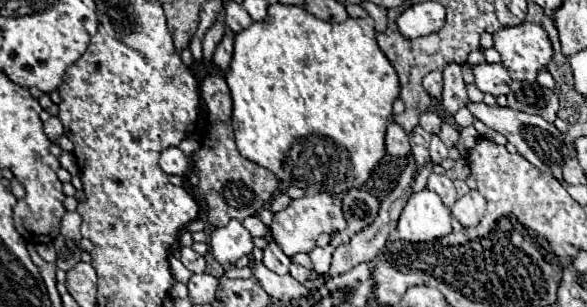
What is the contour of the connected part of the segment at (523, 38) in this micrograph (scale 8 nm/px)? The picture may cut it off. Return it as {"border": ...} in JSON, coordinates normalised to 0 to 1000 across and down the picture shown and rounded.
{"border":[[[918,78],[857,91],[840,111],[840,130],[874,261],[908,267],[915,235],[928,221],[942,182],[939,137]]]}

